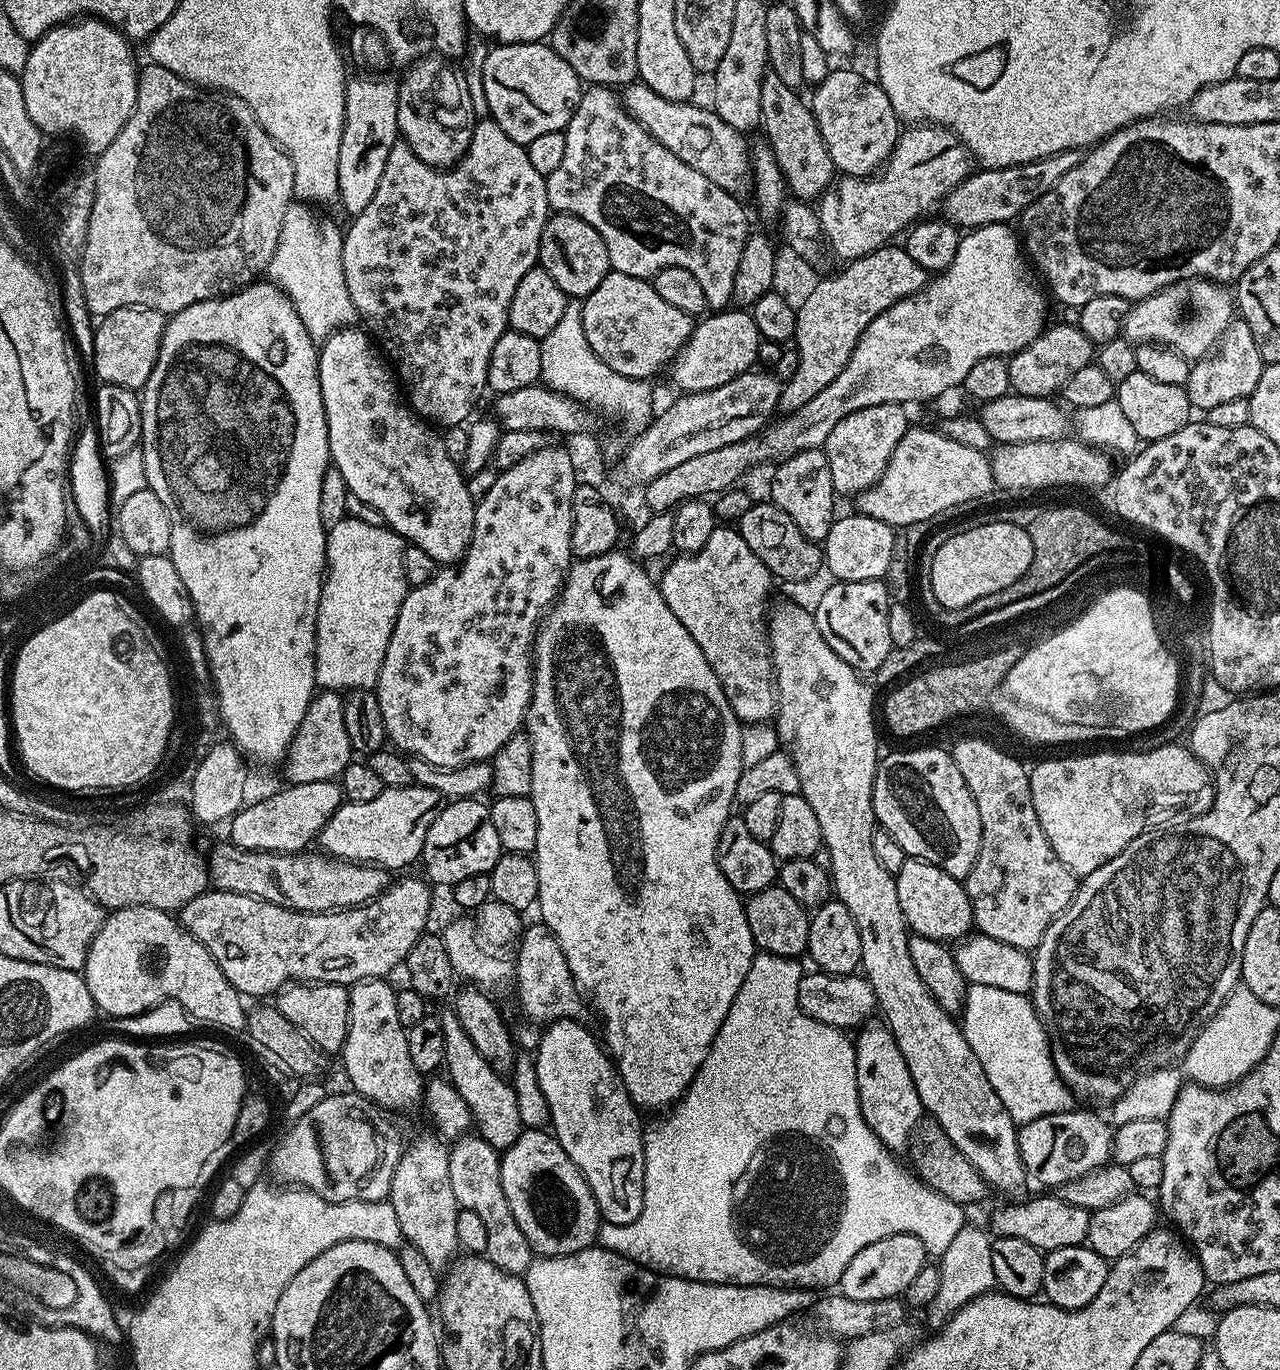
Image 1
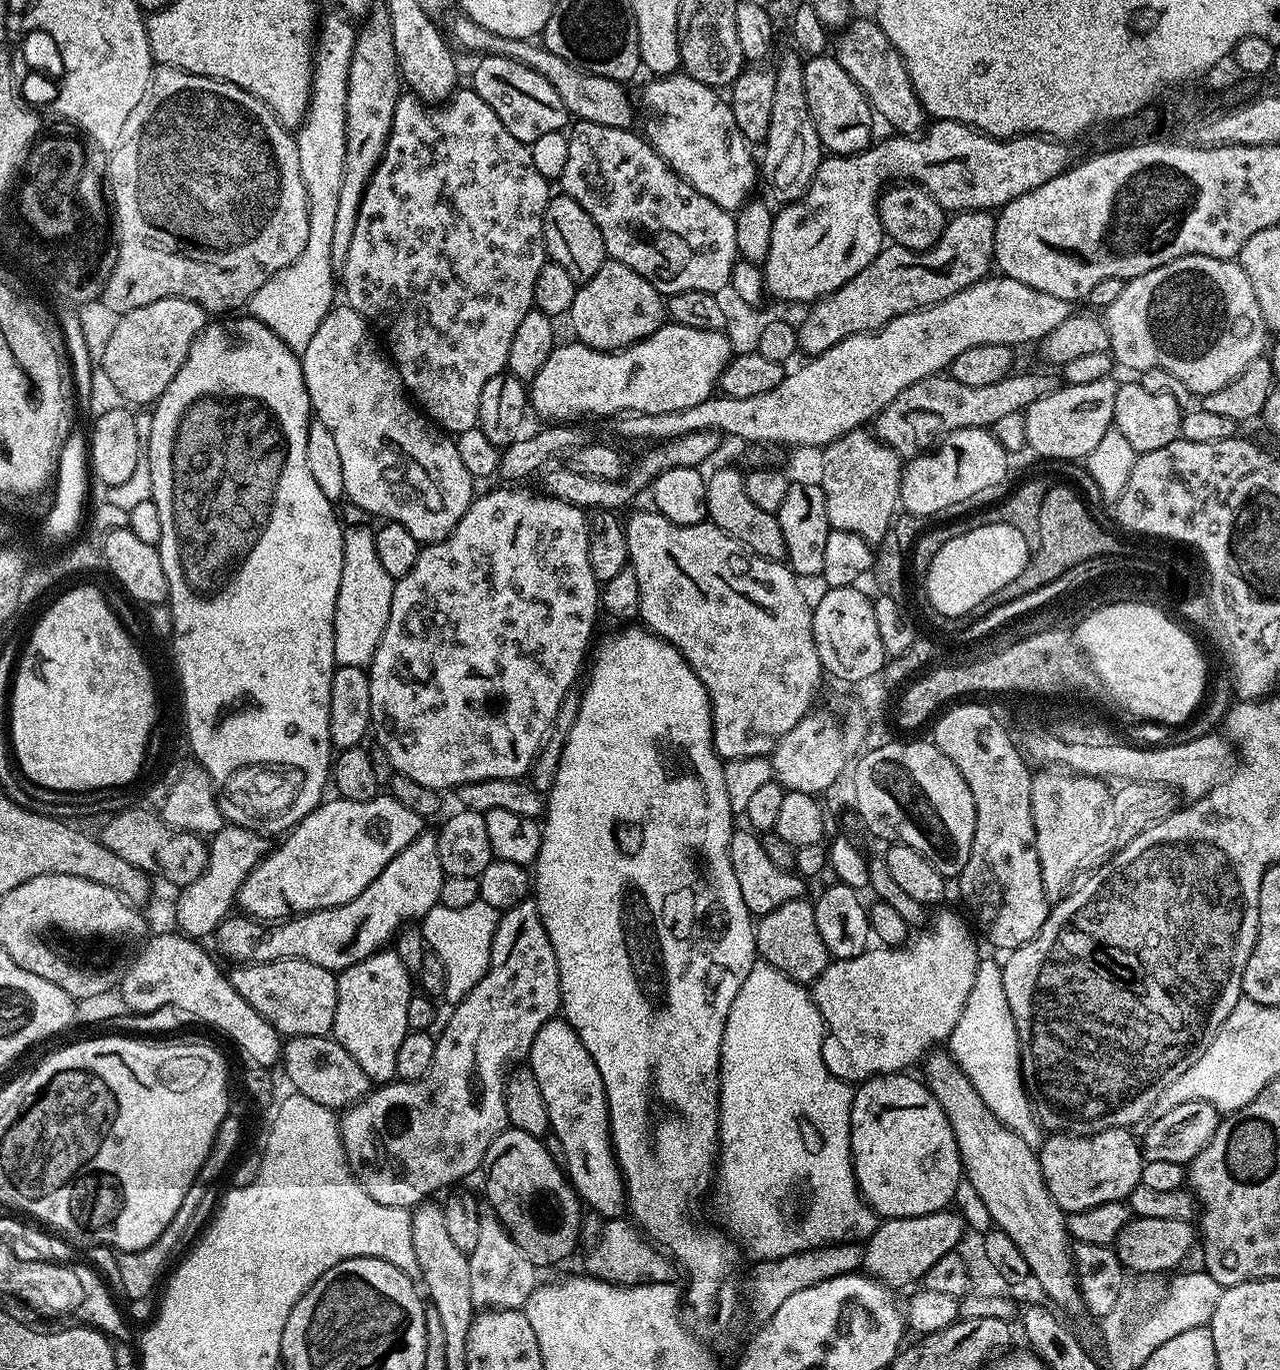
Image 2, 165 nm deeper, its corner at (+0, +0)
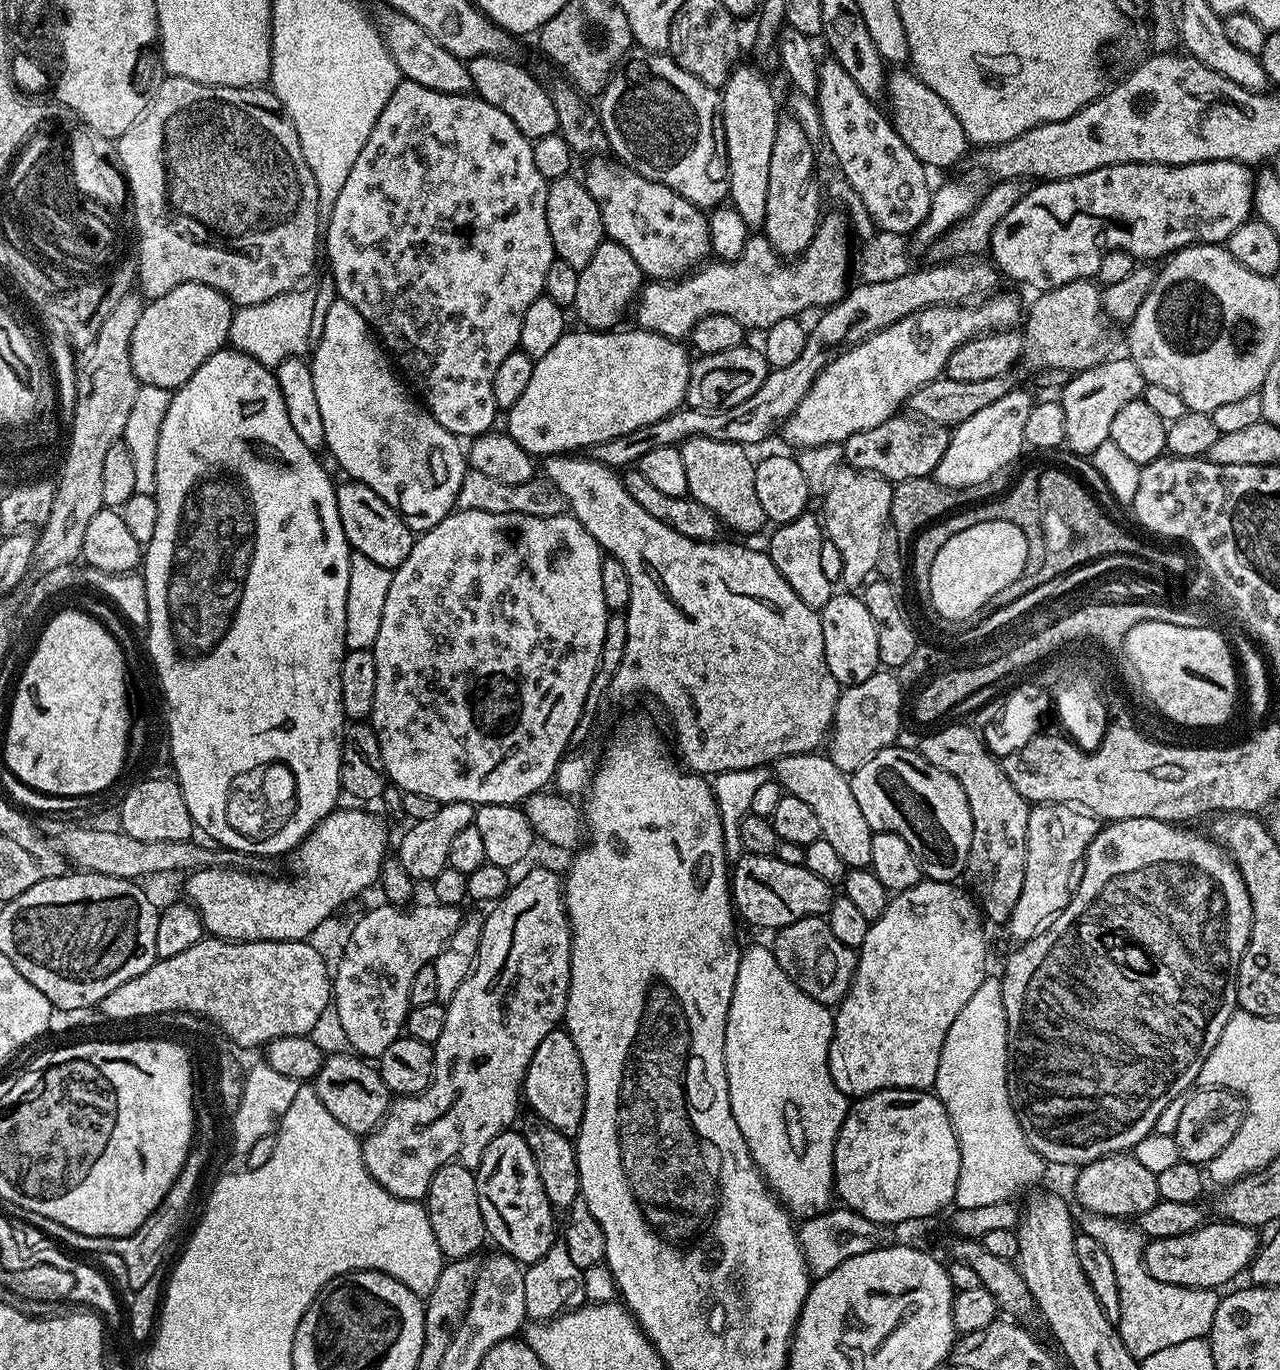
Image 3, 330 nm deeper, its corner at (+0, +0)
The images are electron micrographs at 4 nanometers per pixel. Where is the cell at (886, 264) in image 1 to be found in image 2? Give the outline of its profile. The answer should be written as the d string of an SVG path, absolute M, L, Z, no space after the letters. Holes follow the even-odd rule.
M988 210L955 213L945 223L934 246L919 252L889 243L880 249L878 258L866 266L846 286L815 301L807 309L805 320L798 327L798 348L809 357L820 356L842 338L859 332L874 332L886 322L902 314L929 308L942 302L974 282L985 279L994 264L994 230L996 216Z

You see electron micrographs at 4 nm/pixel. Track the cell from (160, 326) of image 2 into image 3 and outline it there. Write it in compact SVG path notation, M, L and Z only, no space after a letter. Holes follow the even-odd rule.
M208 284L174 286L156 300L148 300L129 342L129 358L140 384L181 388L220 348L228 344L234 305L217 288Z

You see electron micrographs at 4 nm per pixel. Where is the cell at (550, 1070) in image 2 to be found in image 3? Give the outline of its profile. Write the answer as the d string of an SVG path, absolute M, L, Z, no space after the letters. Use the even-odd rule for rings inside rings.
M557 1030L546 1034L534 1050L534 1058L530 1058L528 1069L522 1085L522 1100L533 1108L535 1115L544 1123L554 1126L565 1136L575 1137L580 1128L586 1098L586 1074L582 1066L582 1058L578 1054L578 1046L574 1046L572 1035L567 1030Z

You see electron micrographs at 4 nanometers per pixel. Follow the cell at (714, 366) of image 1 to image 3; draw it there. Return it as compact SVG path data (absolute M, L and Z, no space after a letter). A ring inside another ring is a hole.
M632 326L629 332L579 331L565 331L564 336L558 338L558 343L550 349L550 354L533 363L530 382L526 382L522 398L507 409L508 435L533 457L576 454L593 448L598 442L622 438L622 434L630 434L630 430L642 430L642 426L650 426L650 422L658 422L677 412L687 398L687 383L690 382L694 360L692 356L688 357L689 349L684 349L681 341L648 332L639 326Z

